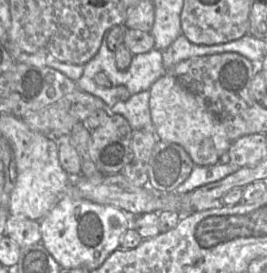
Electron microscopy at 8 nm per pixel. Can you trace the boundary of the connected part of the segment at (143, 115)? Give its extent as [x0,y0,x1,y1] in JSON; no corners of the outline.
[108,90,157,141]

